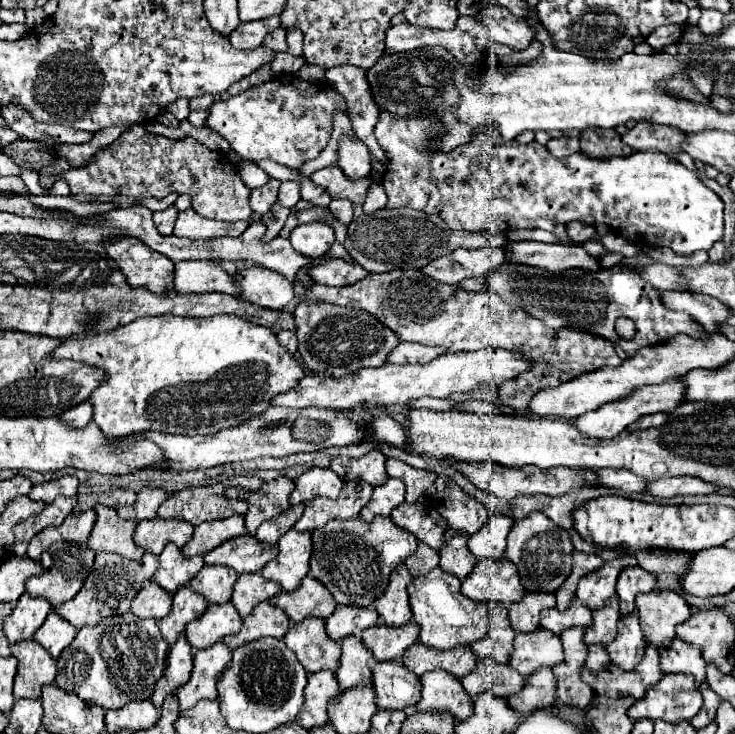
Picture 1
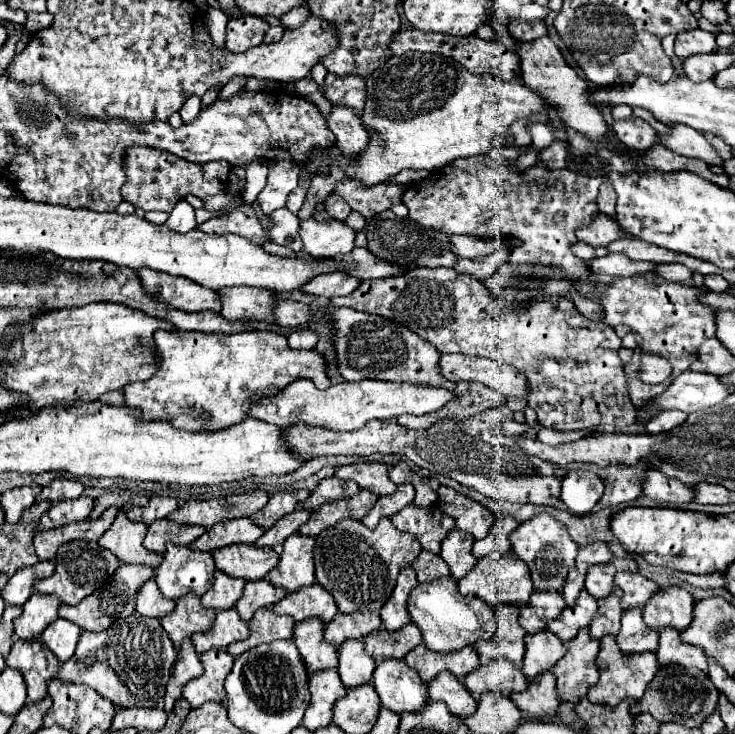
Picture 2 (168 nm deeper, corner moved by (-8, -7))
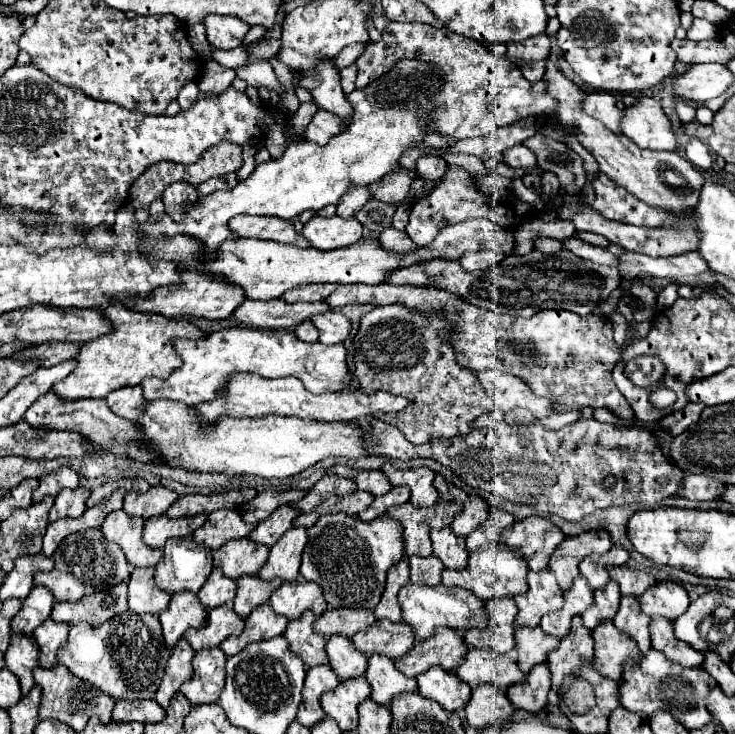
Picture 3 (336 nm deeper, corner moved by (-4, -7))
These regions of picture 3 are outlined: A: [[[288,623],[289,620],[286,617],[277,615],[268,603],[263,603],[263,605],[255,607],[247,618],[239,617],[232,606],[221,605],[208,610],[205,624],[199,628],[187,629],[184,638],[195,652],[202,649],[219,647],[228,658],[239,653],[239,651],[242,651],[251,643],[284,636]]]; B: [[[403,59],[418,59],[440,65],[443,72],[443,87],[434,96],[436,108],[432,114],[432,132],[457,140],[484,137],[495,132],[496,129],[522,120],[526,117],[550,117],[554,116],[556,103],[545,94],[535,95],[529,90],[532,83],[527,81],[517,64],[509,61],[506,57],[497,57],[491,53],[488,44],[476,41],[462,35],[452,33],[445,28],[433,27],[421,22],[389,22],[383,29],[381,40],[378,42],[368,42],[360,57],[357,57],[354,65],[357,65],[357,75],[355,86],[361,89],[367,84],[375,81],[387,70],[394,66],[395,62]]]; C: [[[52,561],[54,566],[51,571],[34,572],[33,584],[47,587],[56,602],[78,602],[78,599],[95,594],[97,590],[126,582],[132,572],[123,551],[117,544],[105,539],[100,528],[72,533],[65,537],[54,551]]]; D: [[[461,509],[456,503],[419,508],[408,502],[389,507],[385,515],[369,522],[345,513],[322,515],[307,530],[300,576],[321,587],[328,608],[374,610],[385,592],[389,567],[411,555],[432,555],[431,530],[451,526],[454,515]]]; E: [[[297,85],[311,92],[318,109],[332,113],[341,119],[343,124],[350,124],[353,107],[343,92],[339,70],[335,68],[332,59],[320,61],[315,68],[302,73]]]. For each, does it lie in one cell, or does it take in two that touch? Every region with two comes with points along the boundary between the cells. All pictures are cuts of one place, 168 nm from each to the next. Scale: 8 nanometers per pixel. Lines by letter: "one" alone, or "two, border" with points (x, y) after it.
A: two, border (244, 618), (242, 631), (238, 635), (228, 636), (218, 646)
B: one
C: one
D: two, border (385, 514), (392, 517), (402, 529), (404, 554), (406, 556)
E: one

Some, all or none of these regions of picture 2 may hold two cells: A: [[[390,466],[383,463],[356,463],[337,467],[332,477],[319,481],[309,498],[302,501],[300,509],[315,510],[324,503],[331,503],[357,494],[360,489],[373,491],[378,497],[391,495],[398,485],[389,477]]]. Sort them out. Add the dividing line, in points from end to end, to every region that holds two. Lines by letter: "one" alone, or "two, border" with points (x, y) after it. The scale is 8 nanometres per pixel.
A: two, border (334, 476), (351, 479), (360, 488)

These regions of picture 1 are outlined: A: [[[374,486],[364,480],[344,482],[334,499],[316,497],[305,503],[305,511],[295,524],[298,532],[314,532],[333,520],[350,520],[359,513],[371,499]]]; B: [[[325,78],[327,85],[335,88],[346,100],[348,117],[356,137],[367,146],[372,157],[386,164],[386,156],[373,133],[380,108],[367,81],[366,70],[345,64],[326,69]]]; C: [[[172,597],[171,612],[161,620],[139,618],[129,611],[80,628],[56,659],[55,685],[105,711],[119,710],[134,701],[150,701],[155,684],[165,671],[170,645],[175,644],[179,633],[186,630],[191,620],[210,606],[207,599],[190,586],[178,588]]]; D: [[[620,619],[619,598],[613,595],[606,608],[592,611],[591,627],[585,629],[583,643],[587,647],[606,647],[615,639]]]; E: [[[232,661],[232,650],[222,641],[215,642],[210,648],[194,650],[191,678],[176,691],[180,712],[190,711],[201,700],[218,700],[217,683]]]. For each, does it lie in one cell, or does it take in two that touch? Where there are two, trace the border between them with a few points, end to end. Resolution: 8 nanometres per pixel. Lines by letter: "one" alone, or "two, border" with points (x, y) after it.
A: one
B: one
C: two, border (158, 621), (157, 626), (160, 635), (169, 645)
D: one
E: one

